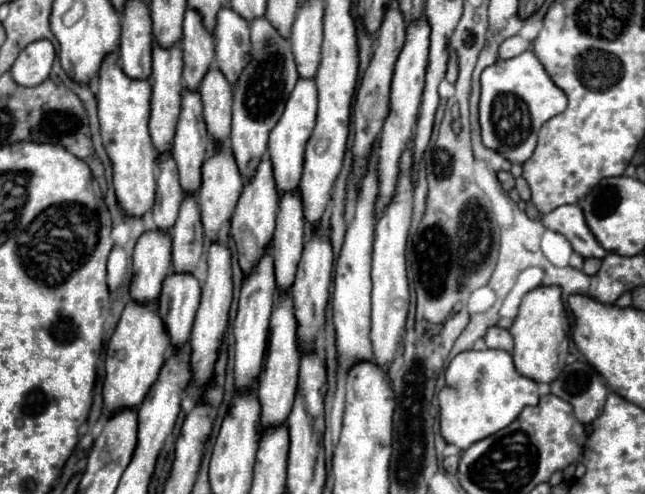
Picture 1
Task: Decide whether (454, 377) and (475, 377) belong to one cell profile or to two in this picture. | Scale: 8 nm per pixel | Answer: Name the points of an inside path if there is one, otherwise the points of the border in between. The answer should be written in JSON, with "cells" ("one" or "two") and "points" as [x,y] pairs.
{"cells":"one","points":[[463,371]]}

